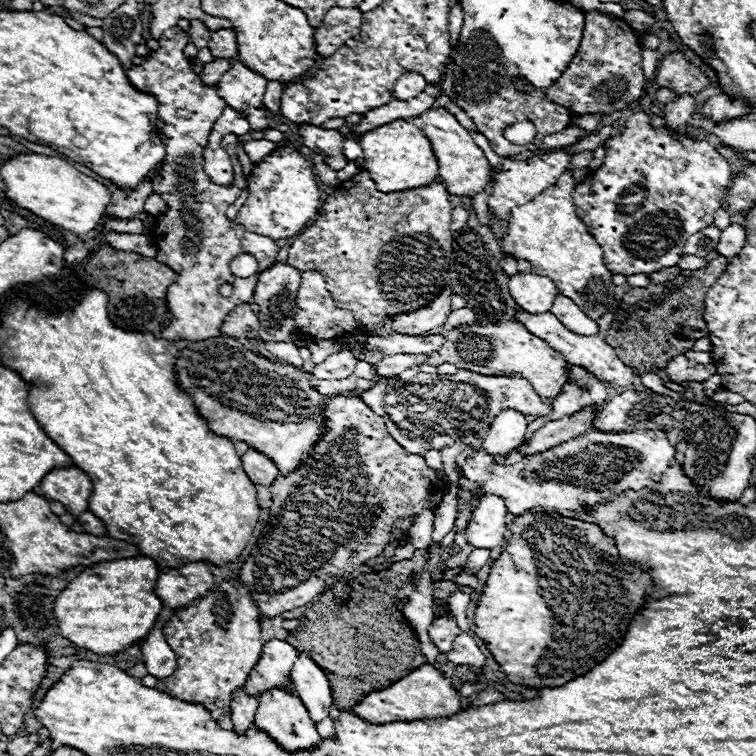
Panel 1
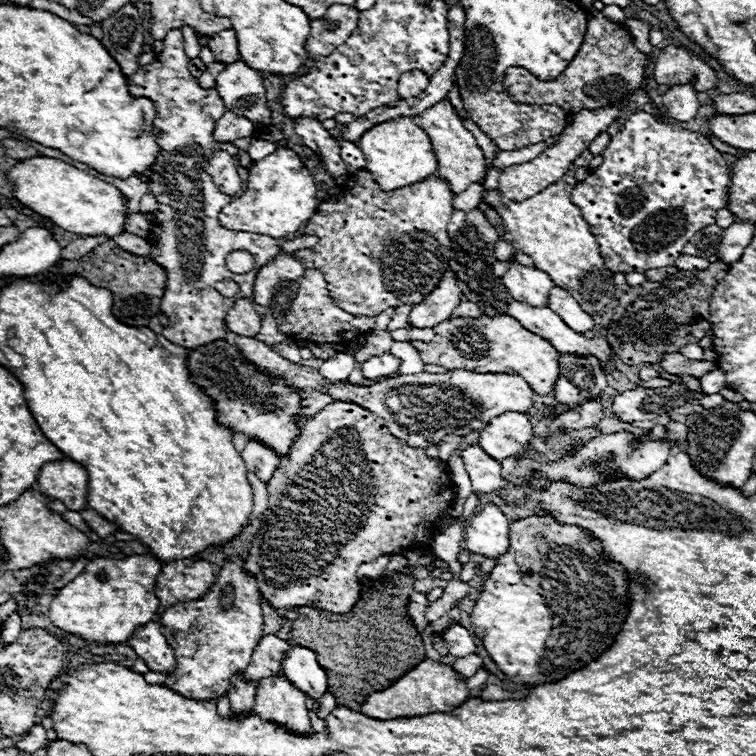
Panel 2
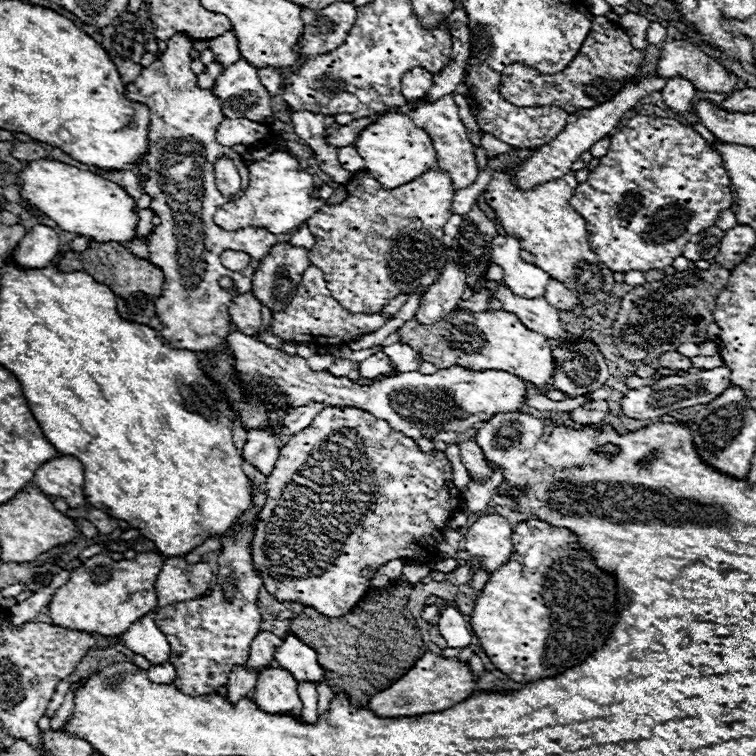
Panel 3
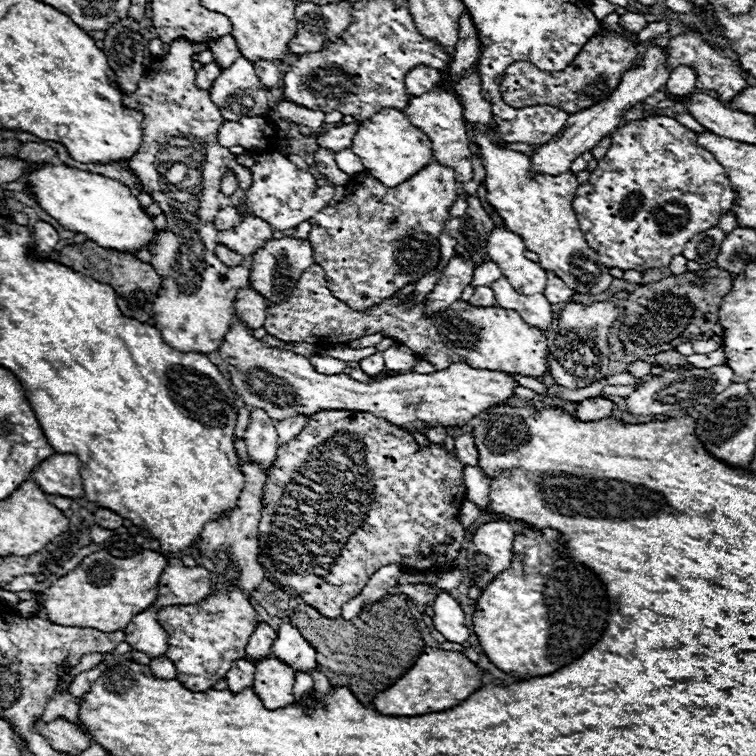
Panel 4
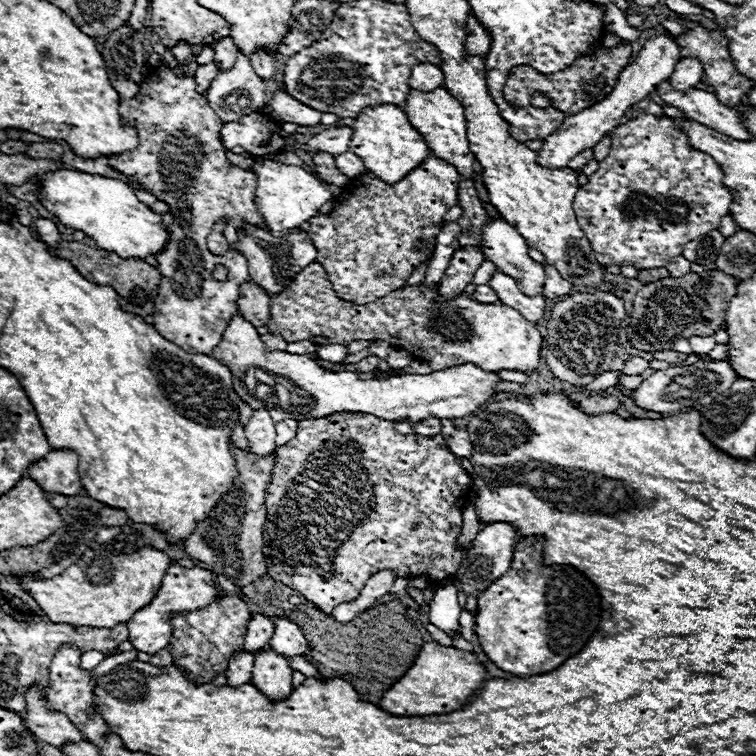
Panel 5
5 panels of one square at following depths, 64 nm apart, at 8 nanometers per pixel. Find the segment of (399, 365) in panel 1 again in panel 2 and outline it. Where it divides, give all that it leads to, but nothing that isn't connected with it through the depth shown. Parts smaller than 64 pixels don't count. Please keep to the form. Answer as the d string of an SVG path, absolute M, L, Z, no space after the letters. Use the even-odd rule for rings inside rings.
M380 354L380 356L372 356L370 360L366 360L362 364L362 374L364 378L376 380L382 376L394 376L400 368L400 360L390 356L390 354Z

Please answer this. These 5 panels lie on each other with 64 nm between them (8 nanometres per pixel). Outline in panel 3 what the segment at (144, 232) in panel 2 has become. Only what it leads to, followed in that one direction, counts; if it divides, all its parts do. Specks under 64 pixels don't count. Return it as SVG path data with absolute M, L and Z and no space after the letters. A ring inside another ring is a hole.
M146 208L146 210L138 210L138 216L140 216L140 224L138 224L138 236L148 236L150 230L154 228L152 226L152 218L156 216L156 212L152 208Z

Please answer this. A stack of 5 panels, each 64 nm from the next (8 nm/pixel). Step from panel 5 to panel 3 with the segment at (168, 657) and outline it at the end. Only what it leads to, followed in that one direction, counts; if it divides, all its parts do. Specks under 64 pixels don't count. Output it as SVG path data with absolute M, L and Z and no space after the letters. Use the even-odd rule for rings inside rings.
M164 662L164 664L152 664L148 668L148 678L152 678L154 682L160 682L160 684L170 684L176 676L176 668L170 664L170 662Z

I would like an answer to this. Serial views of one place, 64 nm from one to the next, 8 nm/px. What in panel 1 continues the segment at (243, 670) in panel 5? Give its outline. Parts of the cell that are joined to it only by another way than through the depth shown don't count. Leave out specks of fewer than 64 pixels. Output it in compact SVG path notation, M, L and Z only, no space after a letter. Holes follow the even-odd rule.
M238 690L236 694L232 694L232 722L234 722L234 730L238 734L246 732L246 728L254 722L254 714L258 708L258 700L248 696L246 690Z

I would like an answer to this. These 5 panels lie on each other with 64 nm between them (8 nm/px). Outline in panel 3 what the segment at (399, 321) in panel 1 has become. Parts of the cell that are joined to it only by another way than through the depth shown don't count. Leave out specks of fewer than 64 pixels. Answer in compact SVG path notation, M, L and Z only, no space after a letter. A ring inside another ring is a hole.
M448 262L444 266L440 278L428 288L424 300L416 312L416 320L420 324L432 324L440 318L448 316L462 300L462 292L466 288L466 272L456 262Z

